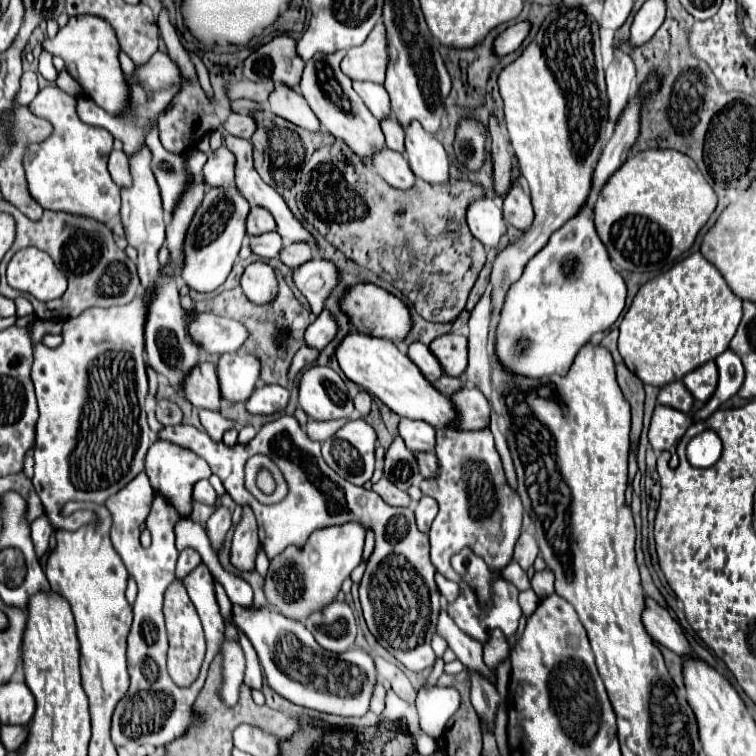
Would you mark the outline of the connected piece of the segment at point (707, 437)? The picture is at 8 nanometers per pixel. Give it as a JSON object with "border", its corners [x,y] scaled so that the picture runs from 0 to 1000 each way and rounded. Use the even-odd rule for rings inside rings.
{"border":[[[934,569],[913,582],[907,593],[910,611],[921,619],[942,616],[955,599],[955,585],[942,569]],[[942,582],[942,585],[939,585]]]}

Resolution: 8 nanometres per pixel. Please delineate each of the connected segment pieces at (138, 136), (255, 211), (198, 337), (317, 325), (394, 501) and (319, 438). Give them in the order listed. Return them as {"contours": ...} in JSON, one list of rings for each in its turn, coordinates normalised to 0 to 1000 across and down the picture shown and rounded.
{"contours":[[[[206,69],[196,85],[180,90],[177,106],[169,106],[169,114],[175,119],[175,148],[169,153],[151,156],[143,148],[138,148],[132,140],[127,140],[119,130],[103,132],[103,153],[108,161],[140,169],[143,175],[151,177],[151,183],[159,183],[164,190],[164,201],[172,206],[190,188],[198,159],[206,159],[212,146],[217,146],[225,138],[225,132],[238,122],[238,108],[241,108],[241,103],[238,103],[238,90],[233,87],[233,82],[228,82],[228,77],[222,71]]],[[[336,272],[328,283],[325,307],[331,312],[336,312],[336,310],[352,310],[352,307],[362,307],[362,304],[365,304],[365,294],[362,294],[360,283],[354,283],[354,278],[349,278],[347,272]]],[[[251,392],[241,394],[241,405],[257,413],[251,426],[251,442],[270,460],[270,466],[315,466],[320,455],[328,450],[325,431],[320,431],[312,423],[259,413]]],[[[426,410],[423,418],[405,437],[405,455],[418,463],[426,463],[444,447],[447,437],[450,437],[450,431],[447,431],[444,421],[439,418],[439,413]]],[[[505,632],[503,638],[497,638],[492,643],[492,648],[500,651],[508,659],[508,664],[516,667],[516,669],[542,669],[542,656],[534,648],[524,646],[519,638],[513,638],[511,632]]],[[[407,556],[405,561],[405,571],[413,582],[418,585],[429,585],[434,582],[437,577],[442,577],[442,571],[455,561],[455,556],[447,556],[447,558],[418,558],[418,556]]]]}

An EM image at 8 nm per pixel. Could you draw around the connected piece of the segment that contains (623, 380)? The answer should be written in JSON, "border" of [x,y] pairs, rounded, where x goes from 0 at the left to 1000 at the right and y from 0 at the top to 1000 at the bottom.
{"border":[[[825,481],[815,484],[815,503],[817,511],[825,521],[825,526],[831,526],[833,542],[836,542],[836,571],[833,571],[833,585],[844,587],[844,577],[849,569],[849,542],[852,542],[852,513],[849,505],[828,489]]]}

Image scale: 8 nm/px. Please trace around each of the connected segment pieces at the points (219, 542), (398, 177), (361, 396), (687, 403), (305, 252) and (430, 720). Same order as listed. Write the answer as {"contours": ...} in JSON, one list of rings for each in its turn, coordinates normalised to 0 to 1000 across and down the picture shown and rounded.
{"contours":[[[[288,669],[286,677],[278,683],[278,688],[272,690],[272,706],[275,706],[286,733],[291,733],[302,701],[304,701],[304,675],[296,669]]],[[[503,198],[503,204],[497,204],[497,209],[492,209],[492,222],[497,225],[497,230],[503,230],[516,246],[537,251],[548,243],[548,230],[534,209],[534,204],[524,201],[524,198]]],[[[479,516],[479,519],[471,521],[468,537],[471,537],[471,545],[474,545],[476,550],[487,550],[487,548],[489,548],[489,534],[492,534],[492,529],[489,529],[489,521],[487,521],[484,516]]],[[[889,505],[889,508],[881,508],[873,513],[870,534],[881,534],[886,540],[910,545],[915,540],[915,532],[918,532],[915,521],[902,511],[902,505]]],[[[402,320],[384,323],[384,325],[378,325],[378,328],[370,333],[370,344],[389,357],[392,352],[399,352],[402,347],[413,344],[413,331],[410,331],[410,325],[402,323]]],[[[571,907],[556,913],[550,923],[556,963],[569,974],[582,976],[590,955],[598,950],[606,934],[608,934],[608,918],[601,910]]]]}

